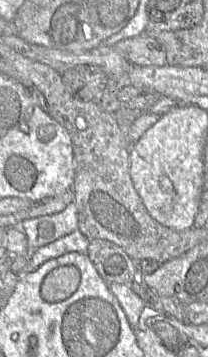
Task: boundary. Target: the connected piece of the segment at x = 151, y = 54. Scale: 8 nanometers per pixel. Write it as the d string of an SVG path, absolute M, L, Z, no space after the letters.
M145 34L123 39L116 43L114 48L134 65L160 67L167 65L163 45Z

